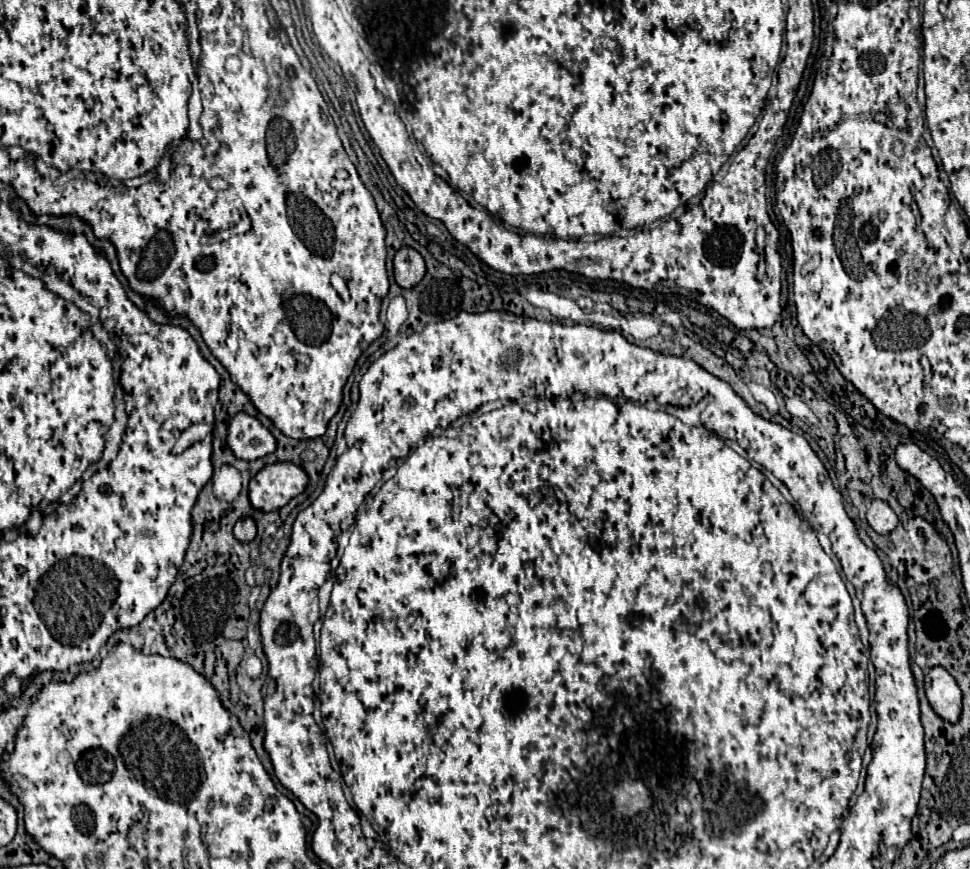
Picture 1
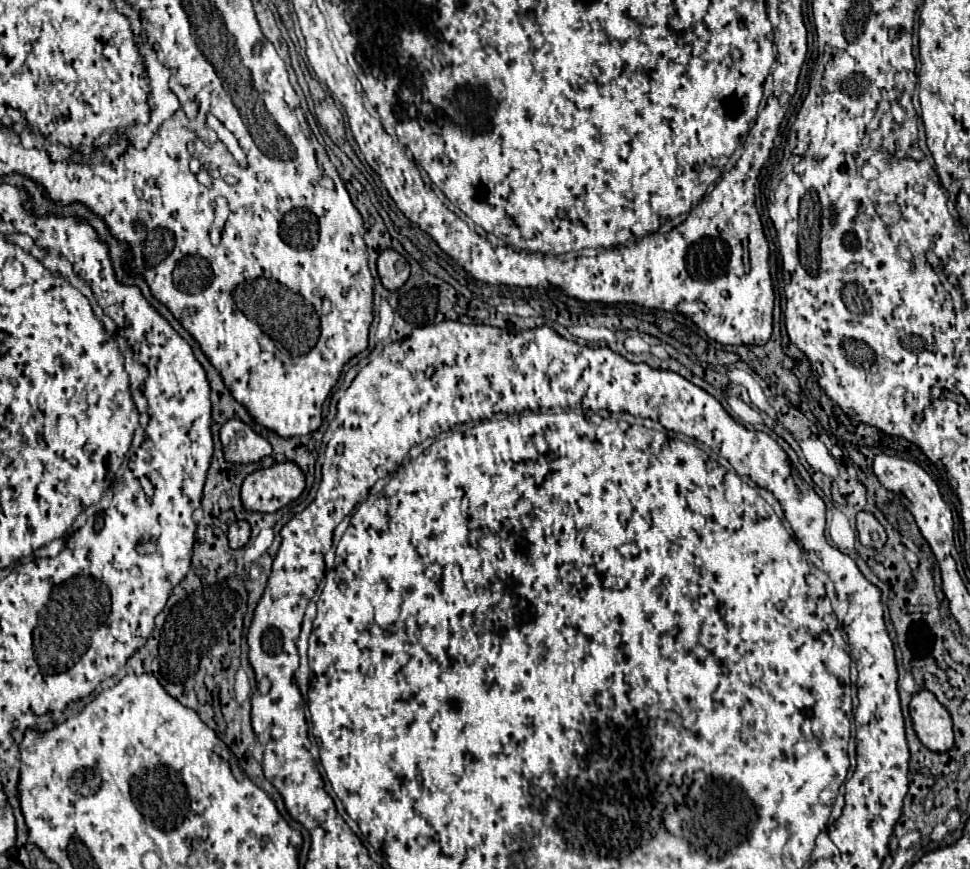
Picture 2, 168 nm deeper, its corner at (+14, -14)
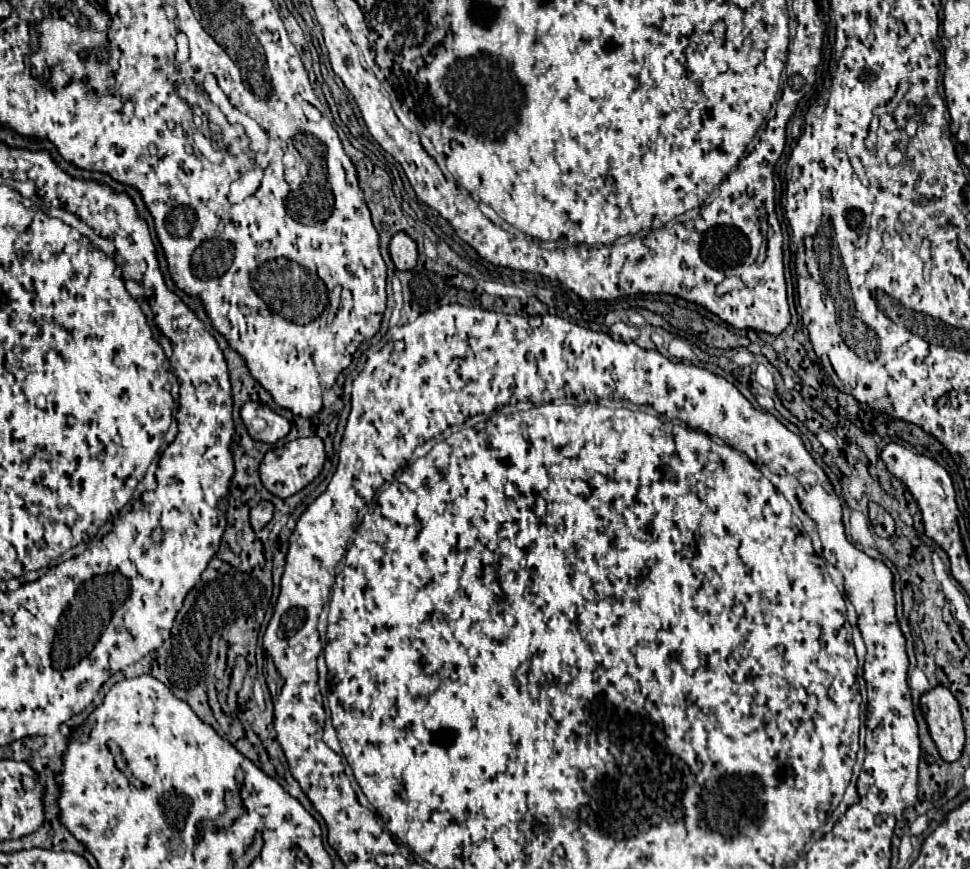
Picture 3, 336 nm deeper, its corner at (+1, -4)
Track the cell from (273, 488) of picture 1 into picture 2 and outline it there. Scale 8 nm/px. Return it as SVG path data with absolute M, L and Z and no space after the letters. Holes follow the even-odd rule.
M294 462L260 468L244 478L242 504L250 512L276 512L304 490L304 474Z

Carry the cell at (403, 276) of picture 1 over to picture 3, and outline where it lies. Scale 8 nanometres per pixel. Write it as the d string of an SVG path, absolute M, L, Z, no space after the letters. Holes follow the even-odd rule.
M397 232L389 242L389 252L397 270L411 270L417 264L417 244L405 234Z

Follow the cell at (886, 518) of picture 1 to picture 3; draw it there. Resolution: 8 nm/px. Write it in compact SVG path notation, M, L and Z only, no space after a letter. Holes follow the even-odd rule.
M869 502L869 520L877 536L891 538L895 534L895 522L893 518L875 502Z

